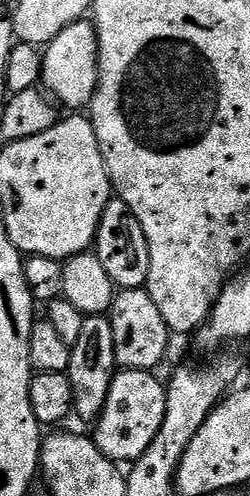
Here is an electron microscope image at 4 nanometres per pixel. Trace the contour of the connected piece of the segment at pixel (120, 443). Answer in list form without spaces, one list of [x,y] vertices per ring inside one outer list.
[[[124,369],[116,372],[113,383],[109,387],[109,399],[105,399],[105,407],[99,420],[94,422],[93,440],[95,445],[116,463],[133,463],[153,443],[157,431],[161,431],[161,423],[165,419],[167,391],[164,382],[155,378],[154,372],[133,371]]]

